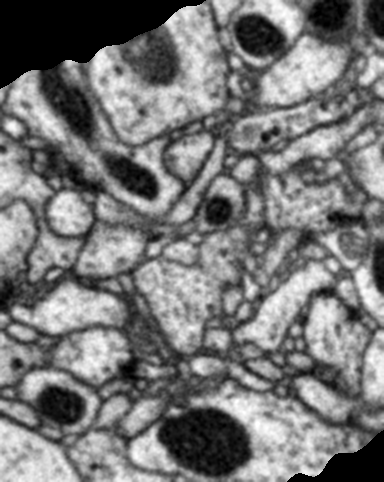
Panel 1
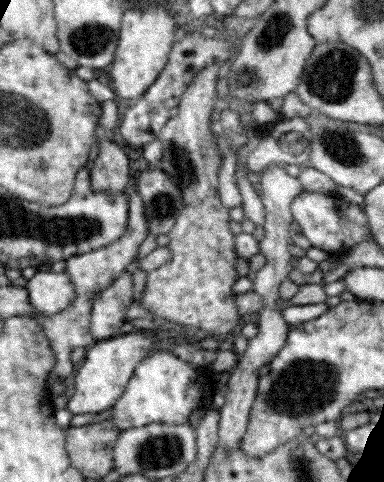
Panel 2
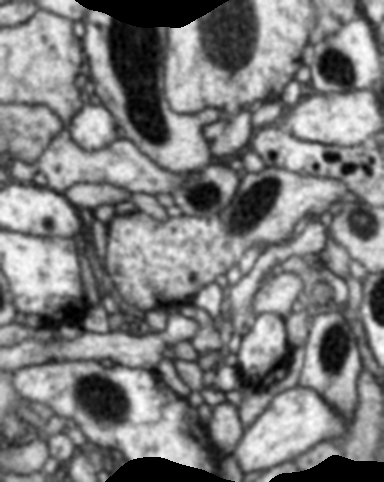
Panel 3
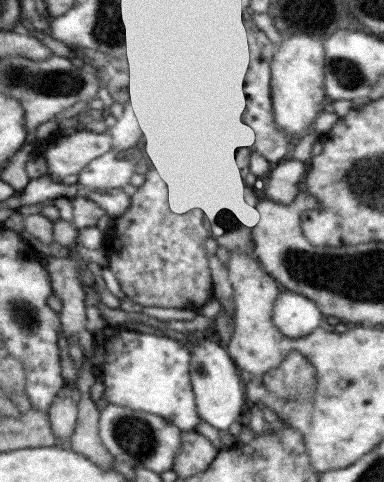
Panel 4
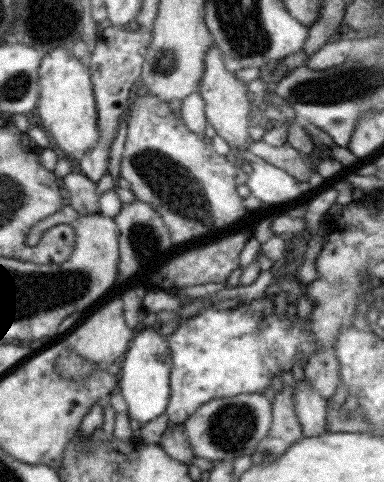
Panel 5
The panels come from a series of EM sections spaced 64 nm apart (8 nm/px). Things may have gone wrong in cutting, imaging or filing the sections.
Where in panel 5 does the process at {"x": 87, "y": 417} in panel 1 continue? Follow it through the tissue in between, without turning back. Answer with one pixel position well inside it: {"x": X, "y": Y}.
{"x": 224, "y": 429}

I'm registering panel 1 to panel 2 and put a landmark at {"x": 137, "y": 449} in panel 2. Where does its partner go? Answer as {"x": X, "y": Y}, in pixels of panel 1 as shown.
{"x": 37, "y": 385}

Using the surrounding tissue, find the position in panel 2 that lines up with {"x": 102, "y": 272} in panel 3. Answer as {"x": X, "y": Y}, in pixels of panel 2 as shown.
{"x": 184, "y": 335}

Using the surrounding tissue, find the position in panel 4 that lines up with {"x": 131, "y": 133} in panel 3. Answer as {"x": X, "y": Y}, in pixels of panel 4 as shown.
{"x": 286, "y": 280}

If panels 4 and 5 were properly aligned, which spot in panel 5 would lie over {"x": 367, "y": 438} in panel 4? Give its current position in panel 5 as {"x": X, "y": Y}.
{"x": 2, "y": 432}

